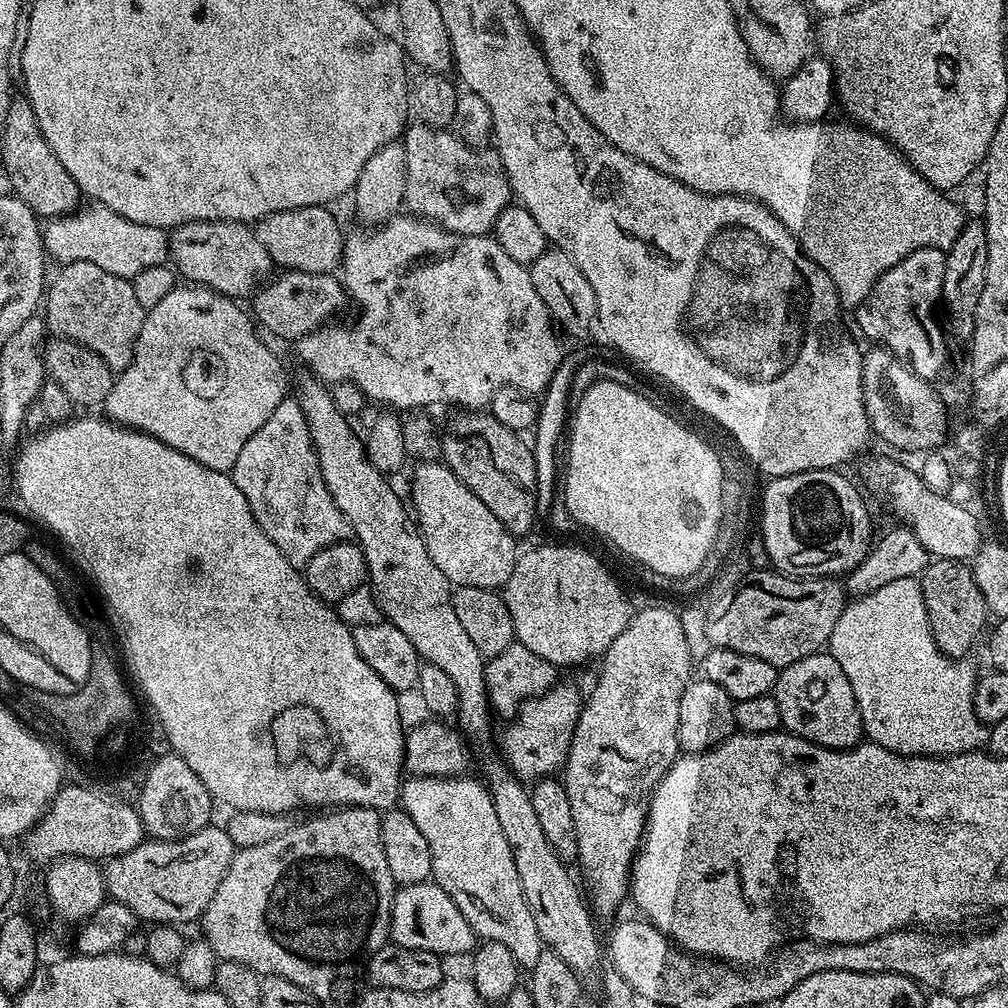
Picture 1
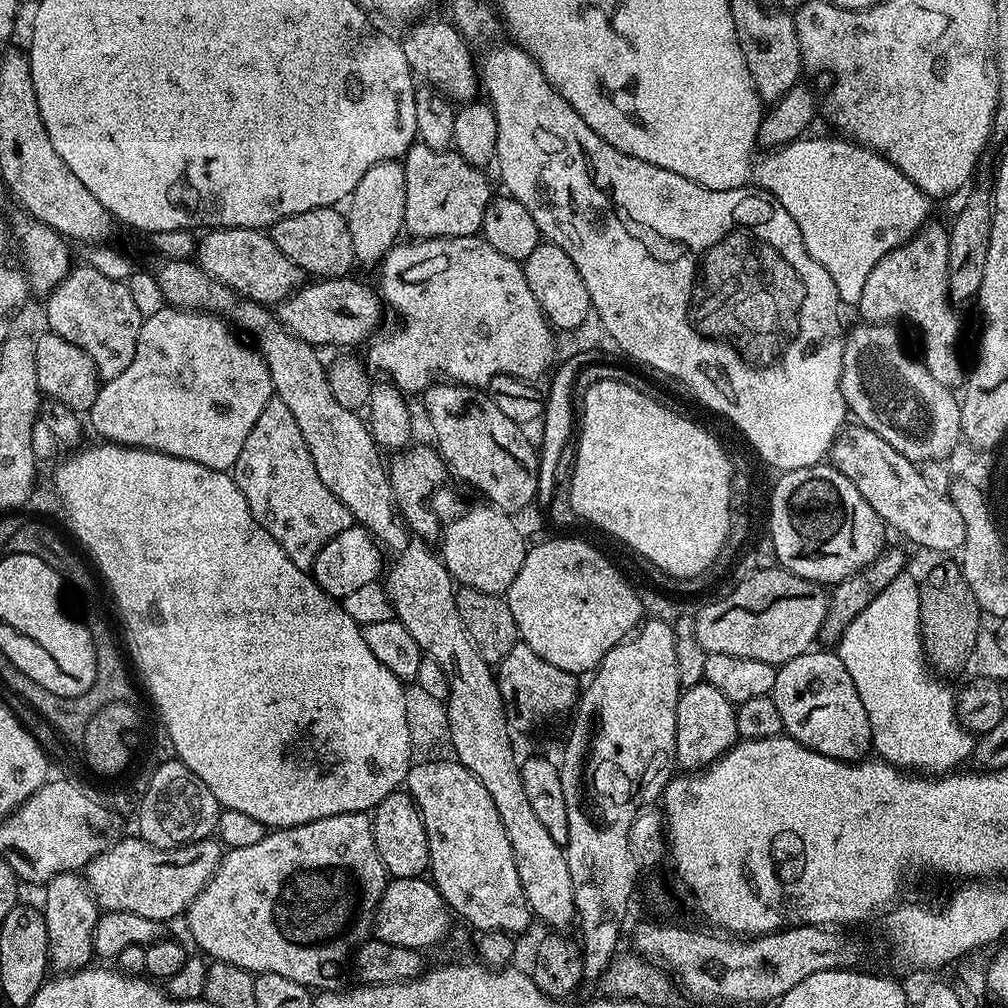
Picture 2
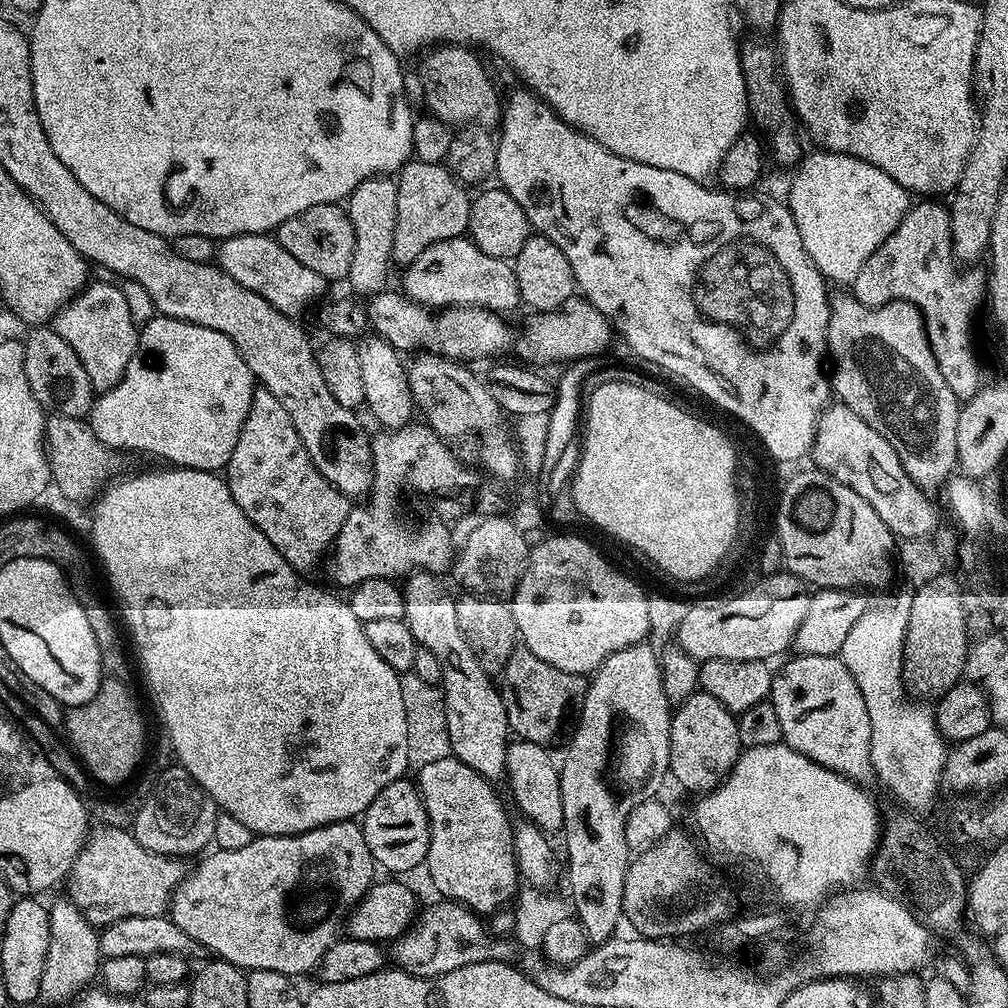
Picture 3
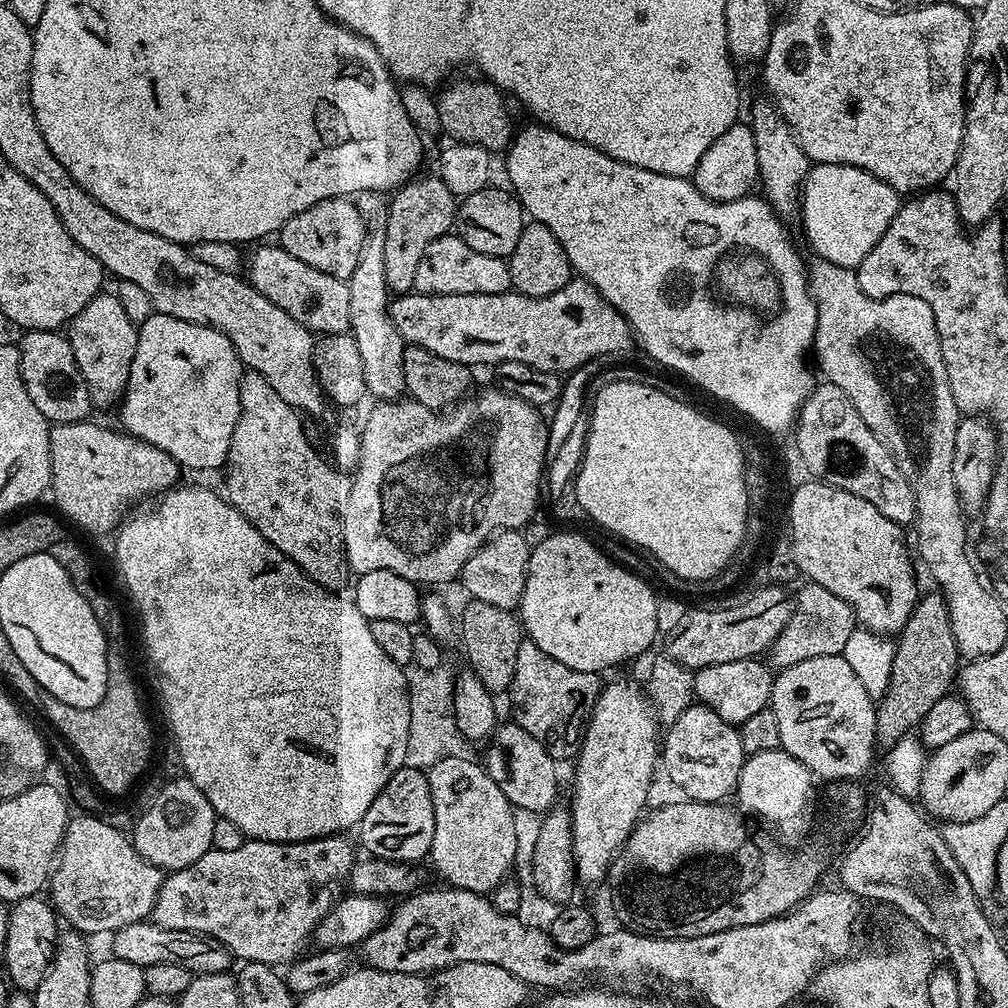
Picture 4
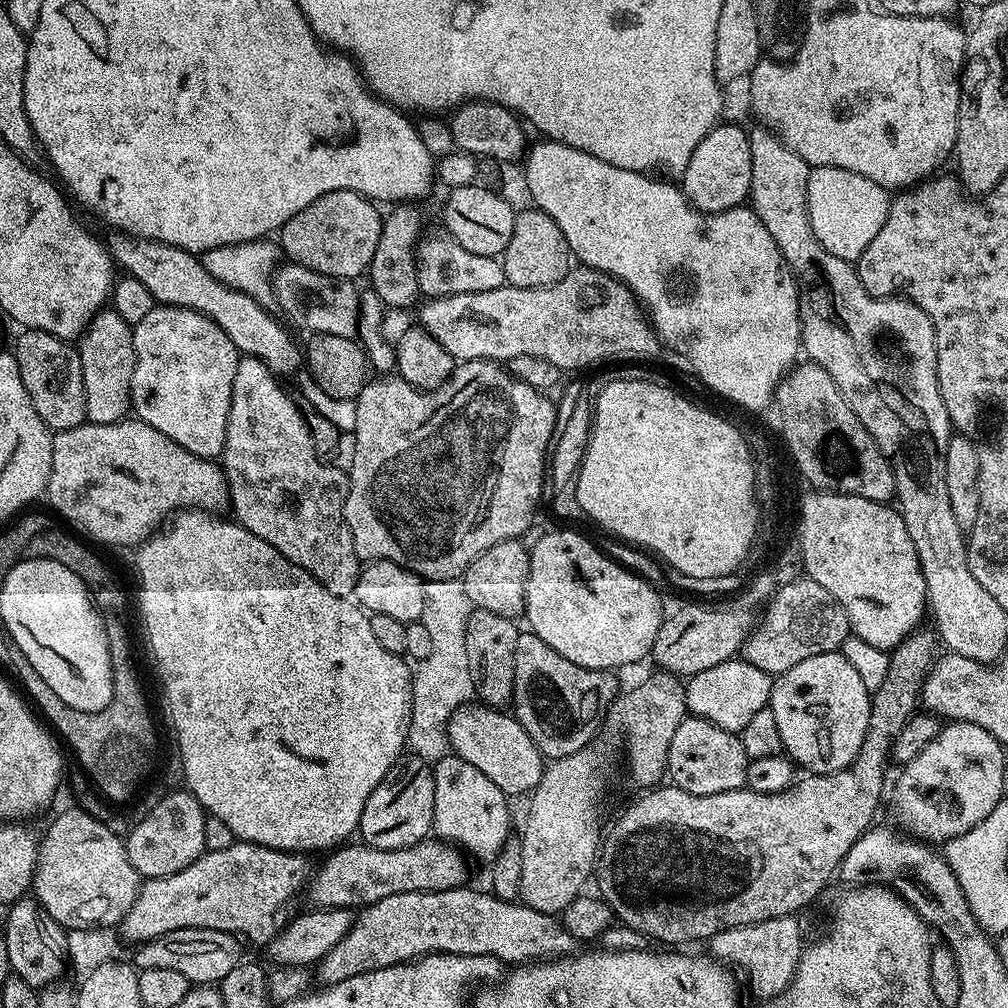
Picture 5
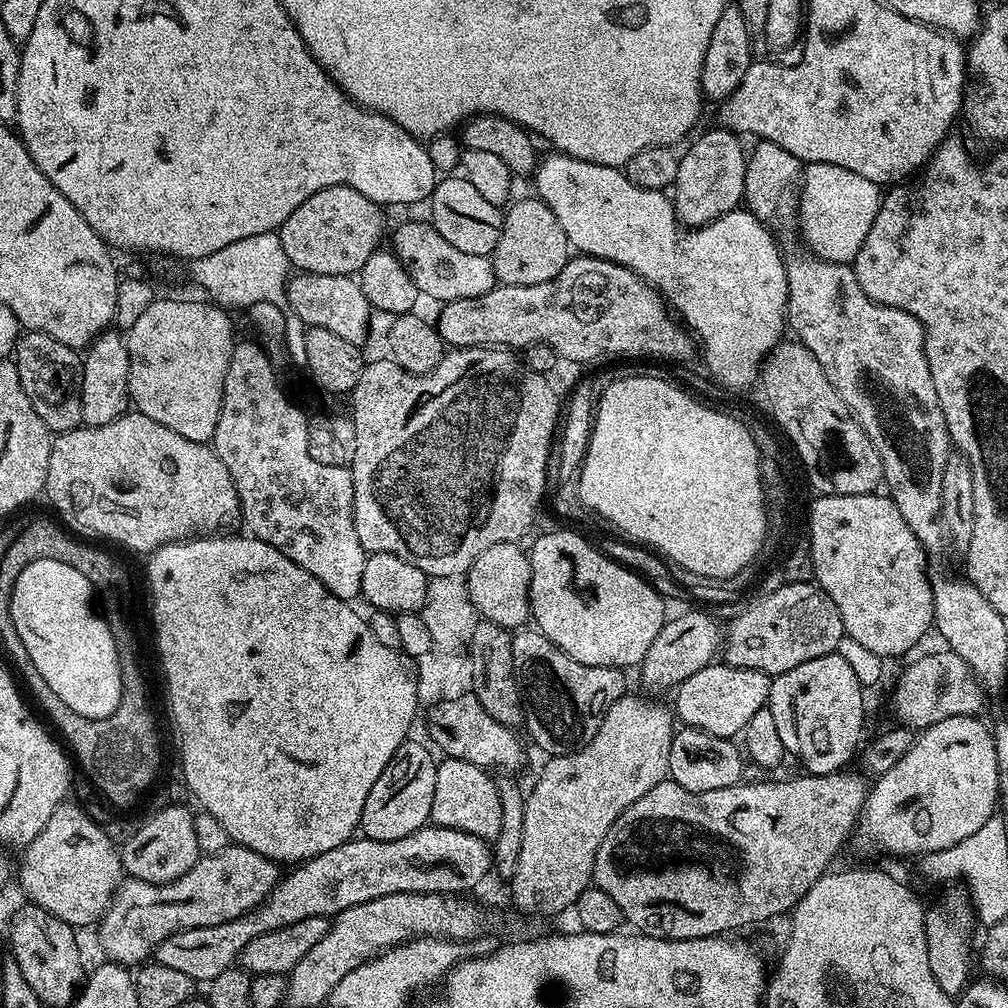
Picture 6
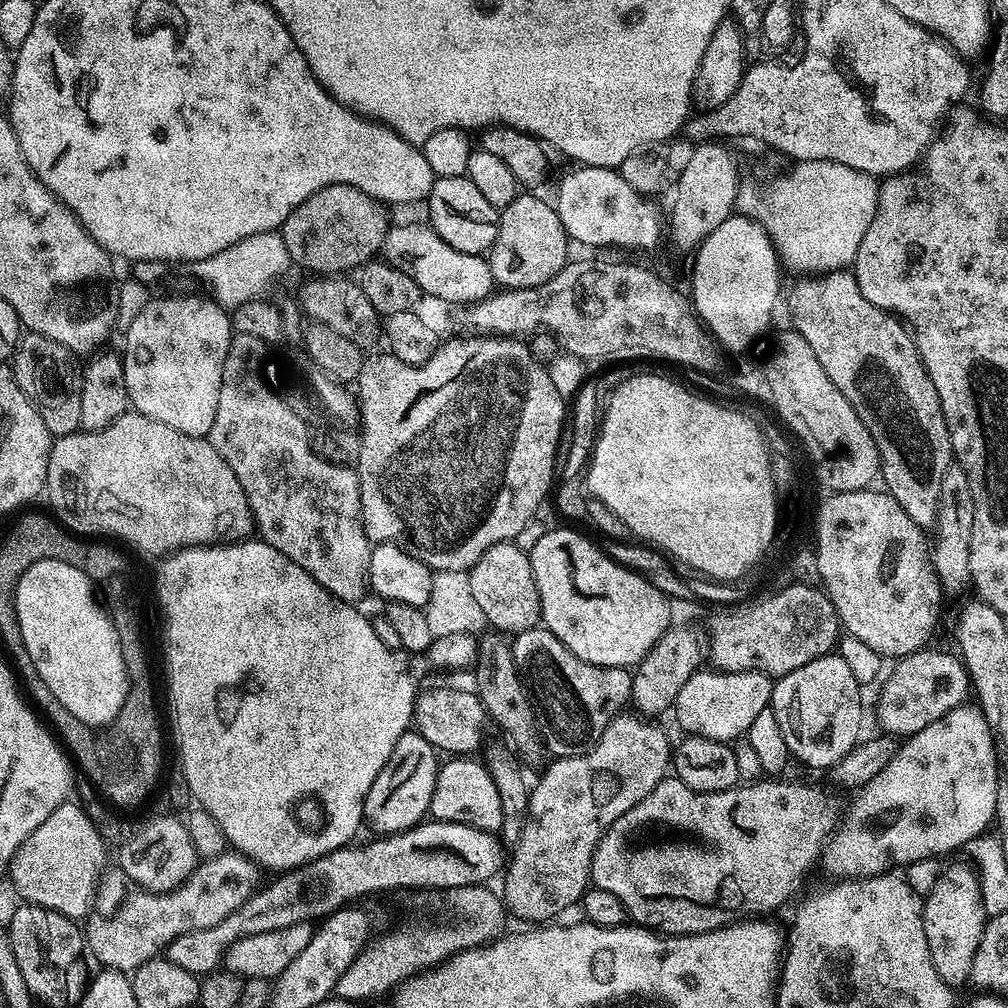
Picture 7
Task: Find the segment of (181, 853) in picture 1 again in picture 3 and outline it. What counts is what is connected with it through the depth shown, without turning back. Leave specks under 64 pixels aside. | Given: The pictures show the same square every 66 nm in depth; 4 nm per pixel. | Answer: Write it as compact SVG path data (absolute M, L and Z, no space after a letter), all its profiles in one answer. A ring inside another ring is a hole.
M100 826L89 835L84 842L84 848L78 854L78 858L72 863L72 870L66 877L68 884L67 899L78 906L78 910L94 926L113 924L122 918L134 918L135 916L158 916L171 905L172 895L176 888L188 875L190 868L179 856L163 856L157 852L147 852L137 842L131 831L122 828L110 828Z

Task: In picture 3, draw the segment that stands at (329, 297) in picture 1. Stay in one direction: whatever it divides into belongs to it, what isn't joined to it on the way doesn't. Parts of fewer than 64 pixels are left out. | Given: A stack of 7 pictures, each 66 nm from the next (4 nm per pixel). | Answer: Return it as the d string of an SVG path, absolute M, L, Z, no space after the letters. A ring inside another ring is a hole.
M385 290L383 292L380 292L377 296L371 297L367 301L368 304L368 316L366 313L364 313L364 308L357 302L355 299L352 300L332 300L329 299L327 302L321 303L319 305L318 311L320 311L320 324L322 327L325 328L326 331L328 331L328 334L331 334L333 337L336 338L356 338L361 335L359 334L360 331L363 330L364 327L367 326L368 320L370 323L372 323L372 329L371 331L375 333L375 335L379 336L381 340L384 340L387 344L392 344L394 347L399 350L401 353L407 354L408 351L411 350L411 348L420 348L416 350L423 350L425 353L428 354L435 354L437 356L446 356L449 360L455 360L457 362L472 362L468 360L480 360L483 358L483 356L492 356L495 354L495 352L500 352L504 348L504 324L499 315L497 313L492 312L489 310L489 308L475 308L474 306L466 306L465 304L455 304L452 308L441 308L439 310L433 310L430 308L424 307L423 304L415 304L414 301L409 300L407 296L405 296L401 291L396 290L396 292L392 292L393 290Z

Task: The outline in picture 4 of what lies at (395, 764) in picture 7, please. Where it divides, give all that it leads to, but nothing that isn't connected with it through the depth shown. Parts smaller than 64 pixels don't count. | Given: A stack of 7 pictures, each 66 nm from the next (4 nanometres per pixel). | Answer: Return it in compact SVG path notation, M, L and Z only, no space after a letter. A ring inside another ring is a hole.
M399 768L382 786L378 798L370 802L370 810L360 819L360 844L369 857L412 864L429 855L434 838L434 806L430 798L428 777L416 768Z

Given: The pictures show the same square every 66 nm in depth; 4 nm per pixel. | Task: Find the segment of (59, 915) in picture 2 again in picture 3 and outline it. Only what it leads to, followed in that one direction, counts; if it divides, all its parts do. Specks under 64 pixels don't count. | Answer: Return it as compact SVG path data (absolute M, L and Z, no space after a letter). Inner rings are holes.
M67 898L56 900L48 908L50 918L50 950L46 950L46 966L42 970L40 1000L60 1004L79 997L101 975L100 932Z

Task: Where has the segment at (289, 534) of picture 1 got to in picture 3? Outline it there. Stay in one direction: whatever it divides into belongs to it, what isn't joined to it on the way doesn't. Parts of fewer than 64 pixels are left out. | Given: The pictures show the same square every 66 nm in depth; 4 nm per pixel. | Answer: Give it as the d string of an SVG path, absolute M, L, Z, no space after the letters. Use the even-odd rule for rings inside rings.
M263 386L253 391L250 414L245 416L242 430L236 434L234 454L228 456L226 479L230 494L234 502L238 502L242 514L246 514L246 518L250 518L250 522L254 522L254 526L270 538L274 550L278 550L293 570L301 574L308 574L320 559L320 563L325 559L350 511L349 497L322 478L306 446L302 446L302 438L298 438L298 430L294 430L290 414L286 414L282 402L278 402L278 398L274 398L274 394L267 392Z

